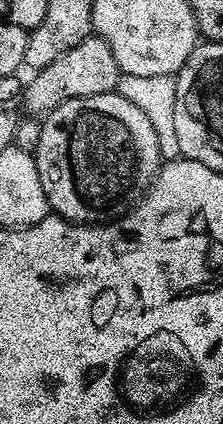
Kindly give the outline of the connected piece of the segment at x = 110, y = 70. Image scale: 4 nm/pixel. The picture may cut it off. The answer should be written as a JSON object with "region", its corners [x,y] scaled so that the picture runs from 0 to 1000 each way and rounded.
{"region":[[[408,78],[336,116],[300,116],[283,134],[229,144],[188,167],[161,170],[148,189],[117,193],[103,205],[117,264],[215,267],[242,262],[323,233],[368,233],[413,224],[480,224],[529,212],[529,186],[547,179],[525,158],[516,125],[498,125],[498,106],[462,97],[430,78]]]}

